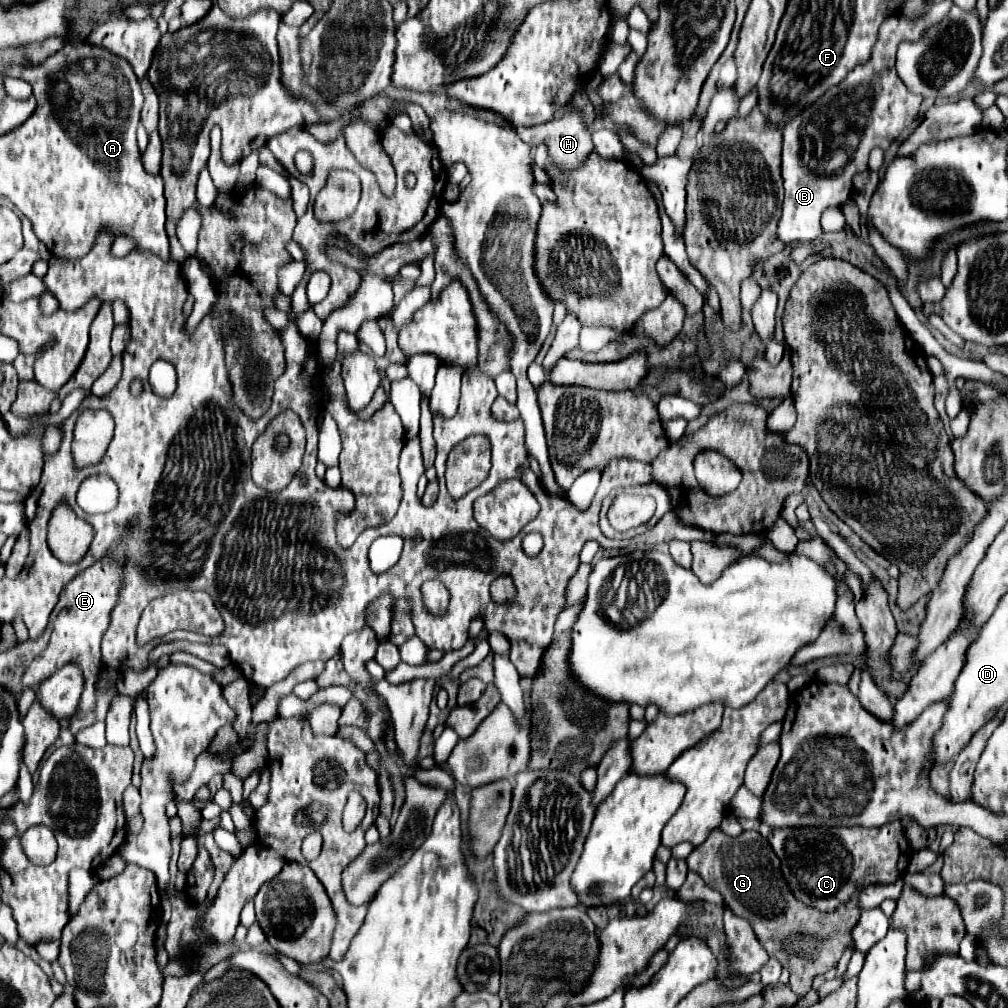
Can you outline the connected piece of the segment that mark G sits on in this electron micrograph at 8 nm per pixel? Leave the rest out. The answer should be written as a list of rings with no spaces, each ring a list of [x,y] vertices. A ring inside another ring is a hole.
[[[716,828],[686,862],[688,870],[698,872],[712,890],[722,894],[726,908],[750,920],[750,926],[764,950],[790,970],[790,986],[794,992],[810,992],[814,976],[836,968],[842,952],[846,948],[854,948],[852,928],[860,920],[858,902],[862,890],[854,892],[850,902],[832,912],[818,912],[814,906],[800,902],[782,876],[778,856],[760,832],[748,830],[738,838],[732,838]]]

